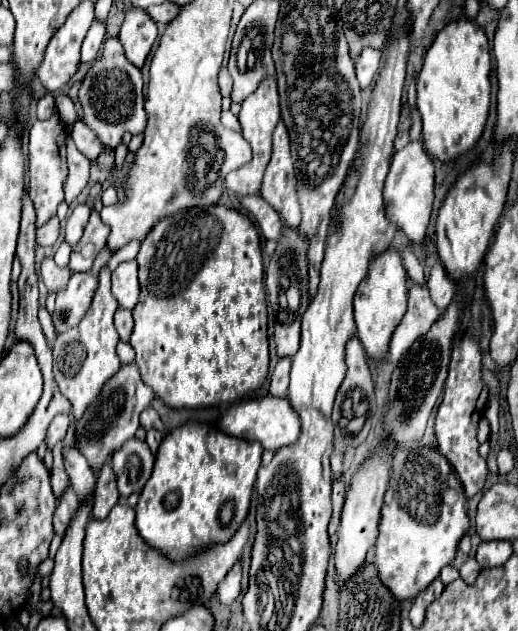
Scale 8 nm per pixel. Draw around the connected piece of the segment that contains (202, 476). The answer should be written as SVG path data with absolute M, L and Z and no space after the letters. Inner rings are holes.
M187 422L167 432L157 450L153 474L145 484L139 502L135 506L137 512L135 526L143 536L143 540L157 550L161 548L161 552L173 560L187 558L201 546L227 542L247 516L253 484L257 478L257 470L261 466L261 454L263 448L259 442L233 438L221 432L219 428L201 422Z

